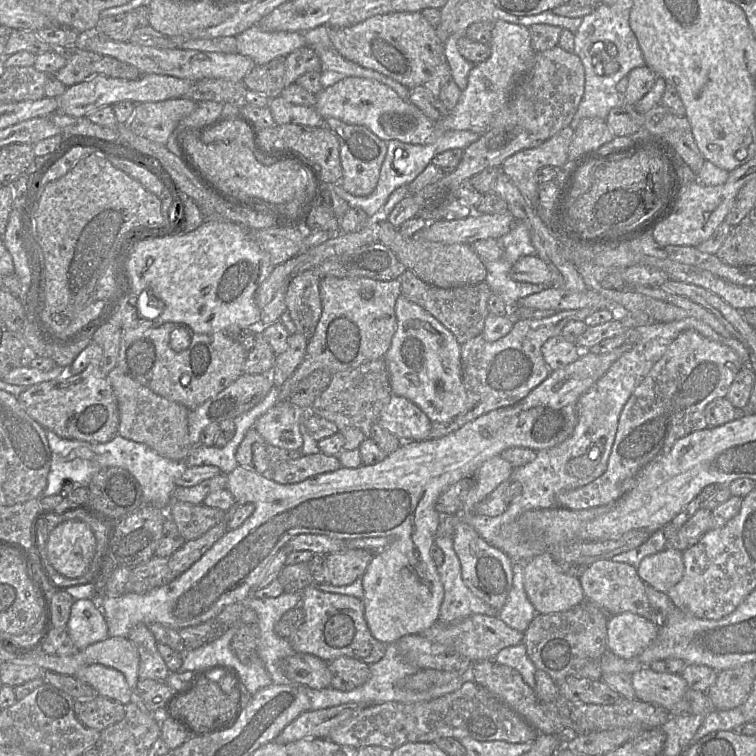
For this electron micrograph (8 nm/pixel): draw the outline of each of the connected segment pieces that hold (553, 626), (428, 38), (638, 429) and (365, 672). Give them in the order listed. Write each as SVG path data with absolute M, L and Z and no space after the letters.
M586 601L563 612L536 613L524 631L522 643L535 668L546 672L556 685L568 676L600 680L600 658L607 651L608 618L602 609Z
M421 12L374 15L350 27L327 29L333 48L345 59L390 77L408 89L424 85L436 67L447 60L435 27Z
M694 330L683 331L669 345L664 355L654 364L625 404L619 417L606 471L586 486L562 492L557 499L558 507L586 510L617 501L633 487L638 472L645 465L668 453L677 440L708 428L704 416L706 406L715 399L726 397L735 376L742 367L742 360L730 347L707 339Z
M349 657L328 662L331 673L330 687L340 691L353 690L363 685L370 676L369 665Z

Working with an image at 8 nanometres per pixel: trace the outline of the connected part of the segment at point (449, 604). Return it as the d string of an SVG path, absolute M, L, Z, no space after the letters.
M435 536L434 543L443 553L443 563L438 567L437 572L444 595L437 622L451 624L475 614L498 616L497 610L476 597L465 585L459 559L453 550L452 539Z

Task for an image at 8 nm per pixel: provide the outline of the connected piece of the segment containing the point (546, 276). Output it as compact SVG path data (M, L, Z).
M537 255L524 256L517 260L510 271L510 277L518 282L528 282L545 286L560 286L562 275L551 263Z

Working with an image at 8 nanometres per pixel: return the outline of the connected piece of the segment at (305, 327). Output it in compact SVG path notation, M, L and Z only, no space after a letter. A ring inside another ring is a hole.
M312 269L305 270L291 281L285 296L286 311L290 314L297 333L308 340L314 335L322 314L321 280Z

